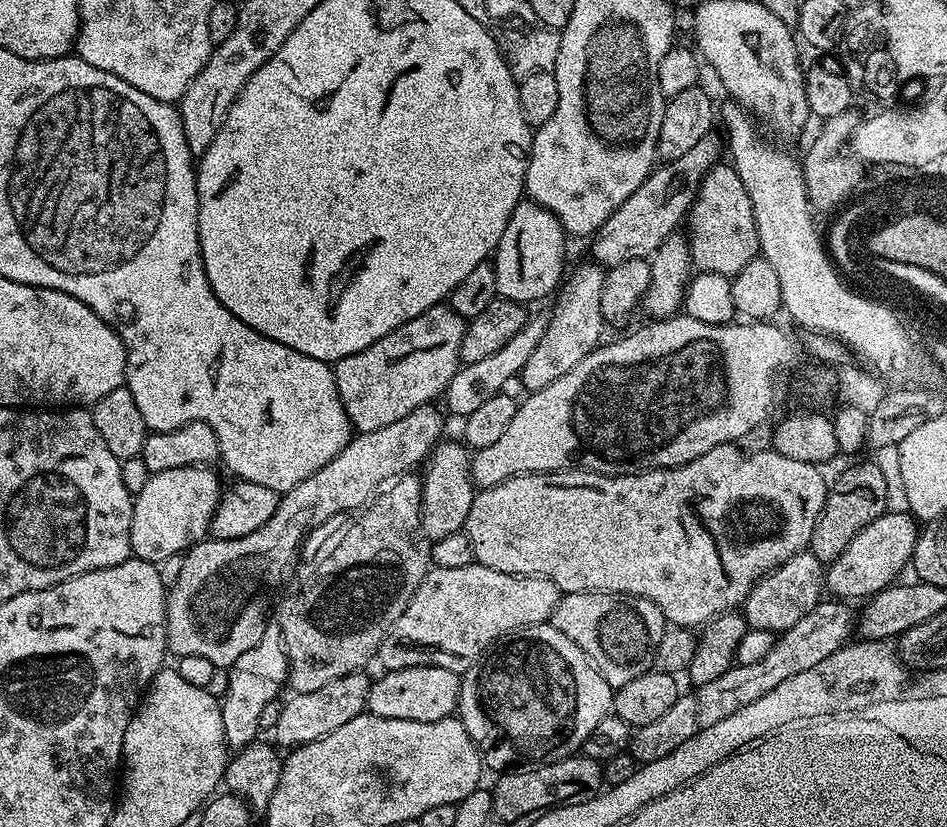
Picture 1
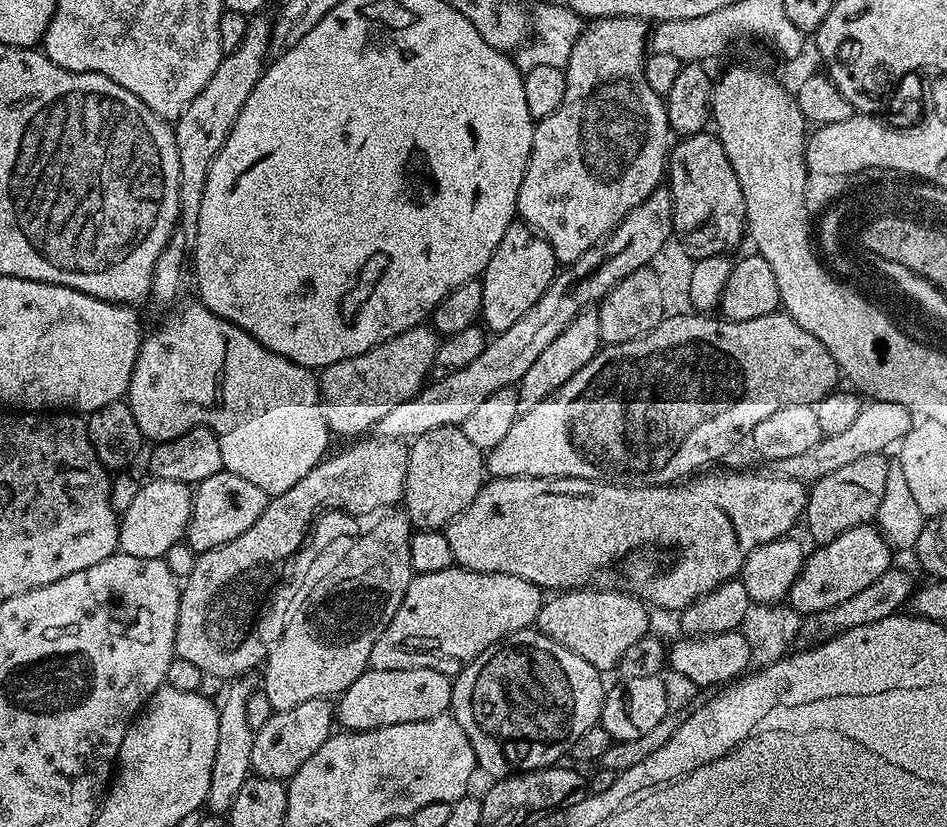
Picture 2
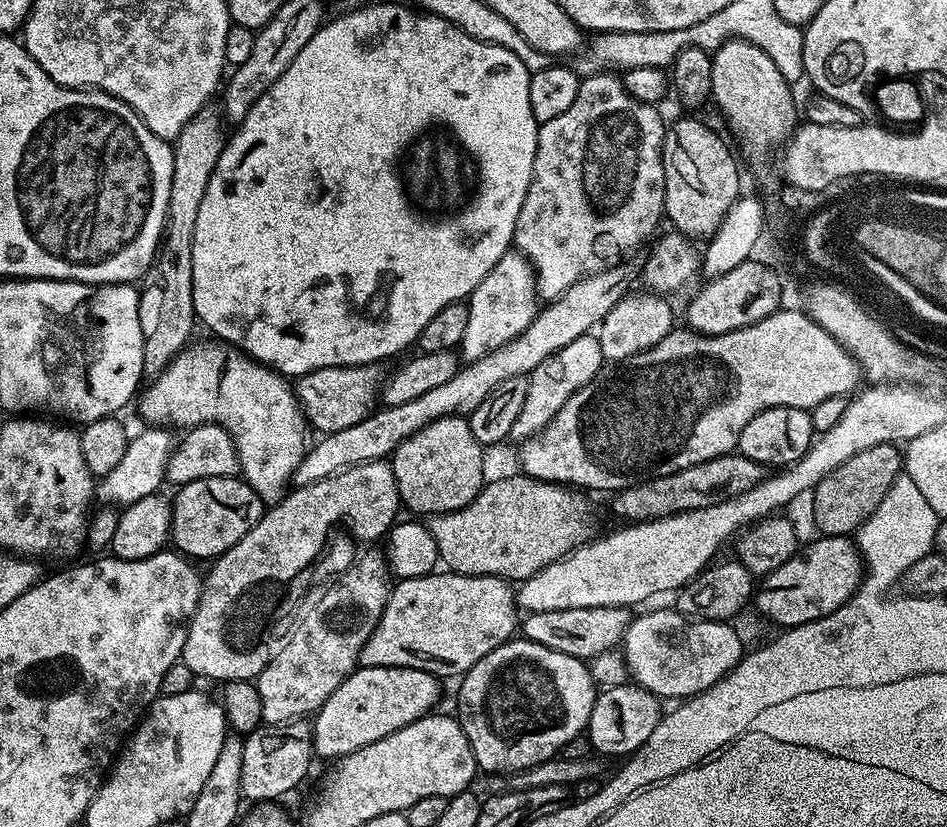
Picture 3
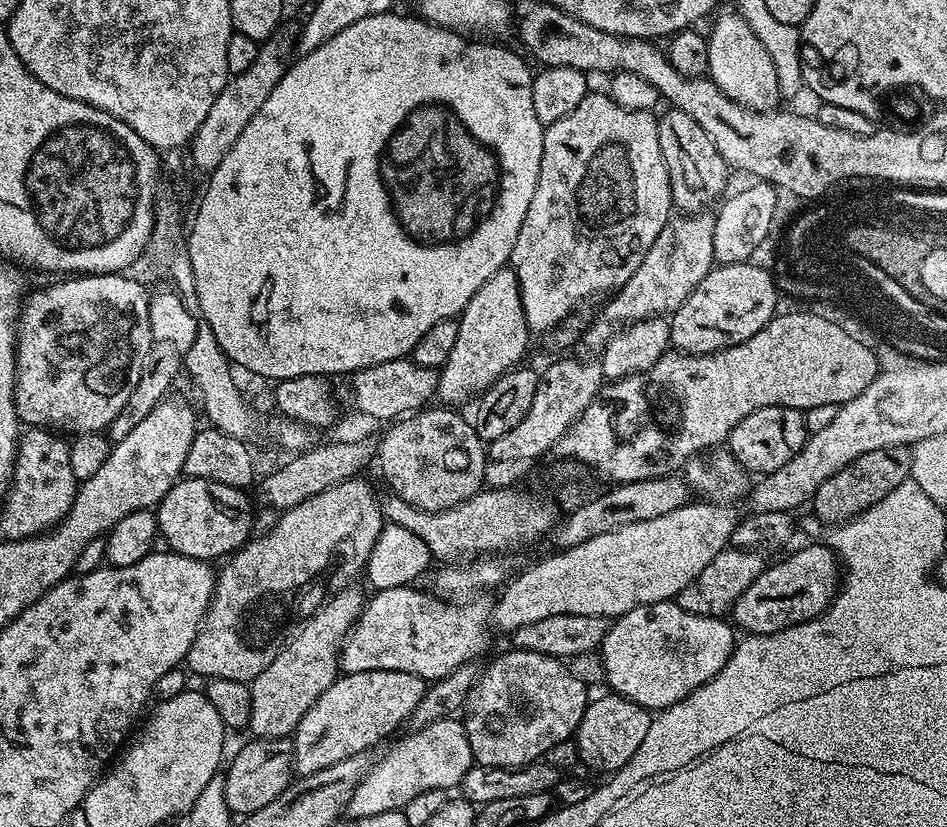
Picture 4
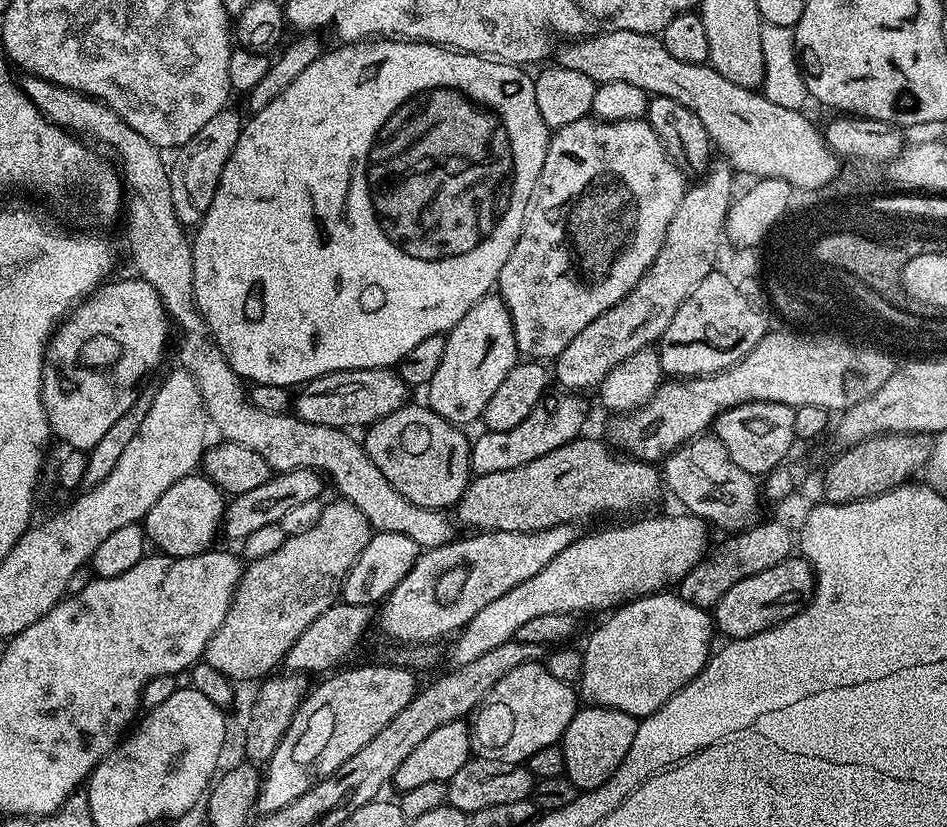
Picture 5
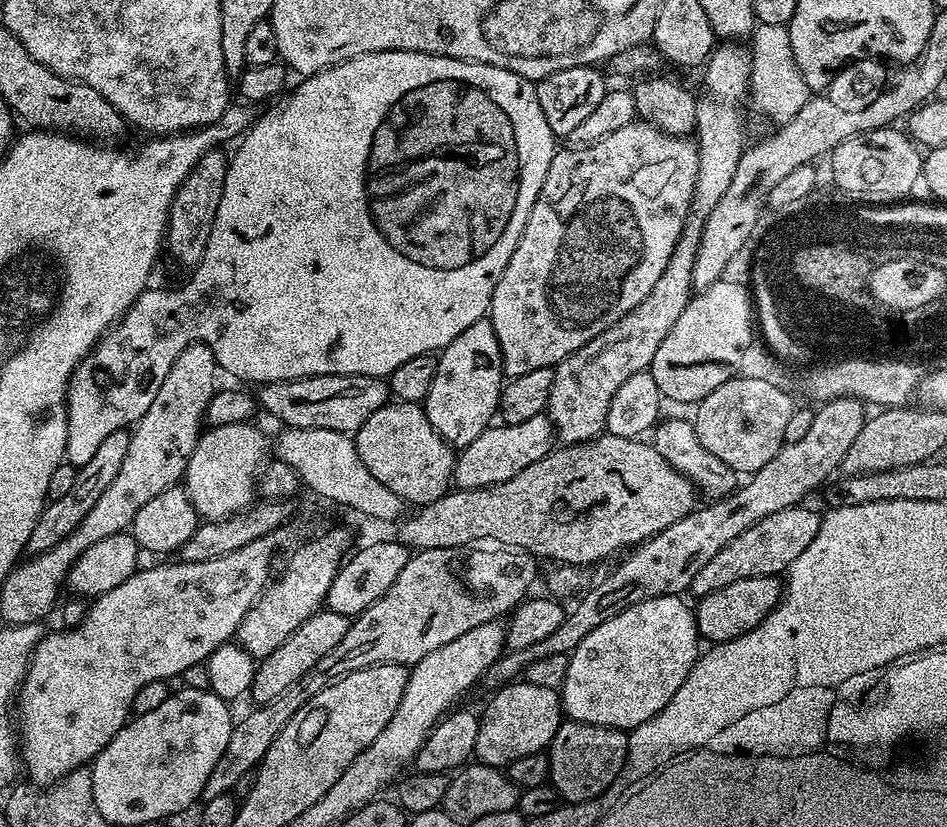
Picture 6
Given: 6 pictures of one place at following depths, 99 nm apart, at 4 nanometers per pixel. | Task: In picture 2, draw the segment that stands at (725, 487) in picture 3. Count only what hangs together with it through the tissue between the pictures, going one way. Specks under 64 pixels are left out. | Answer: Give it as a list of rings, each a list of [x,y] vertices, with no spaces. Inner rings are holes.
[[[869,399],[858,414],[858,419],[842,434],[825,436],[811,450],[805,450],[791,458],[773,460],[770,464],[771,475],[778,478],[790,478],[802,482],[806,486],[817,484],[826,474],[834,474],[834,470],[846,466],[846,462],[854,462],[858,458],[866,458],[866,454],[884,454],[888,447],[899,445],[905,434],[914,426],[912,409],[902,406],[898,402],[882,402]]]

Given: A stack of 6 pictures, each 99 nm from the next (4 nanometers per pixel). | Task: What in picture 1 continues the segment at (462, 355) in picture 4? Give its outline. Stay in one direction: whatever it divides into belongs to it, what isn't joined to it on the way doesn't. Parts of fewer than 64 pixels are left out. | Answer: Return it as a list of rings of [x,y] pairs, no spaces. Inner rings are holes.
[[[521,199],[520,204],[514,206],[514,214],[510,214],[510,222],[506,222],[506,230],[502,230],[502,238],[494,253],[497,293],[503,299],[525,306],[531,305],[531,300],[540,300],[543,296],[550,295],[552,291],[553,295],[561,287],[562,277],[565,275],[564,240],[566,241],[566,233],[554,213],[533,200]]]

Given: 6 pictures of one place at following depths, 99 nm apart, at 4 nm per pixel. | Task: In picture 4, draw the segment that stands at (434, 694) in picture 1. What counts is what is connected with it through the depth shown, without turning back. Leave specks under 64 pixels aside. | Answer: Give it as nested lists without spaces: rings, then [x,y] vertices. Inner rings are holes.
[[[370,670],[367,674],[344,674],[337,679],[335,684],[331,684],[328,687],[327,692],[321,694],[319,700],[314,702],[314,706],[310,710],[306,710],[303,721],[296,727],[294,733],[294,768],[300,776],[309,776],[314,774],[318,770],[326,770],[328,764],[334,762],[342,762],[342,758],[350,758],[354,754],[359,752],[367,752],[375,749],[375,744],[379,740],[384,740],[400,723],[411,721],[412,711],[418,706],[418,702],[422,702],[424,697],[424,690],[426,687],[426,681],[420,676],[406,676],[401,674],[398,670]]]

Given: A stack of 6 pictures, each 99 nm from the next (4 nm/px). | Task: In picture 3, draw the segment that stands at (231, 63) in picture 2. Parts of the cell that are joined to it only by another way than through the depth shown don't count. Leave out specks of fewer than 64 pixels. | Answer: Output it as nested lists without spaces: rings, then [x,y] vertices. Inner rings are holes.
[[[212,106],[198,110],[198,114],[186,122],[174,141],[170,202],[166,206],[166,218],[160,243],[156,246],[156,256],[142,277],[144,288],[139,289],[138,322],[142,322],[142,366],[144,376],[148,378],[155,378],[183,348],[189,347],[193,339],[192,327],[198,324],[192,293],[194,225],[198,223],[202,198],[206,198],[206,186],[210,186],[210,174],[214,174],[214,166],[218,166],[218,158],[226,143],[226,120],[217,109],[216,112]]]

